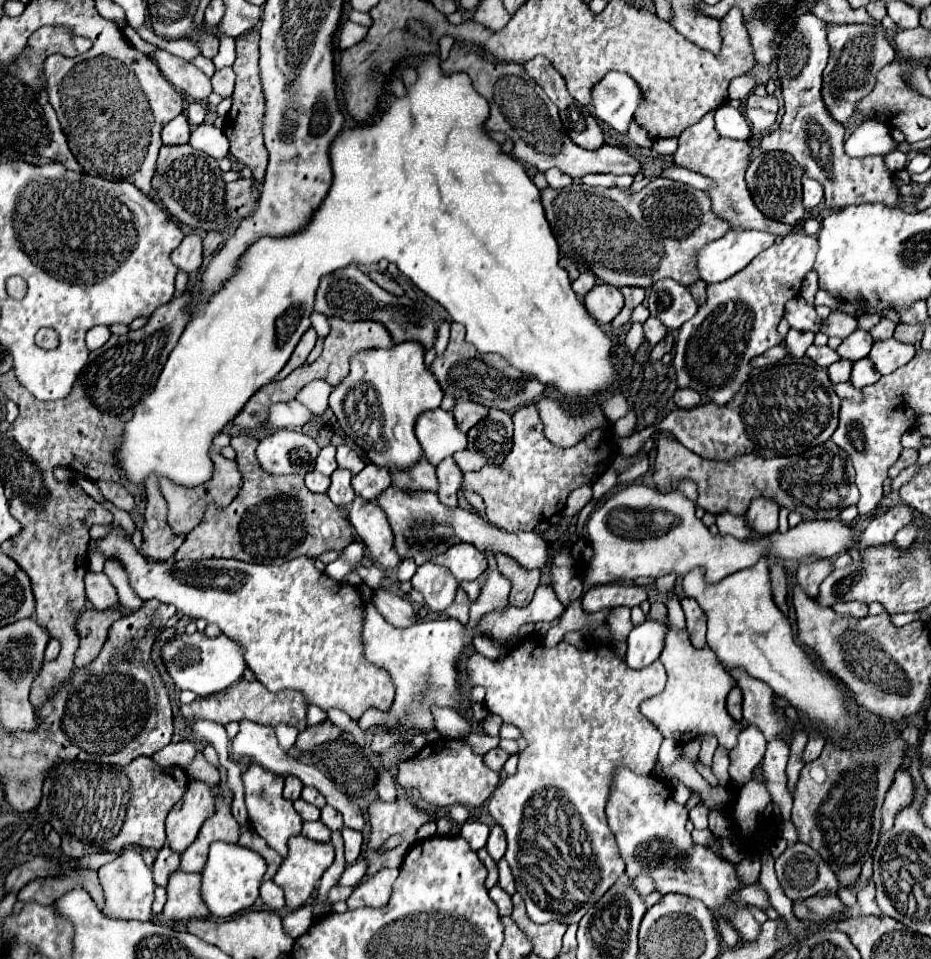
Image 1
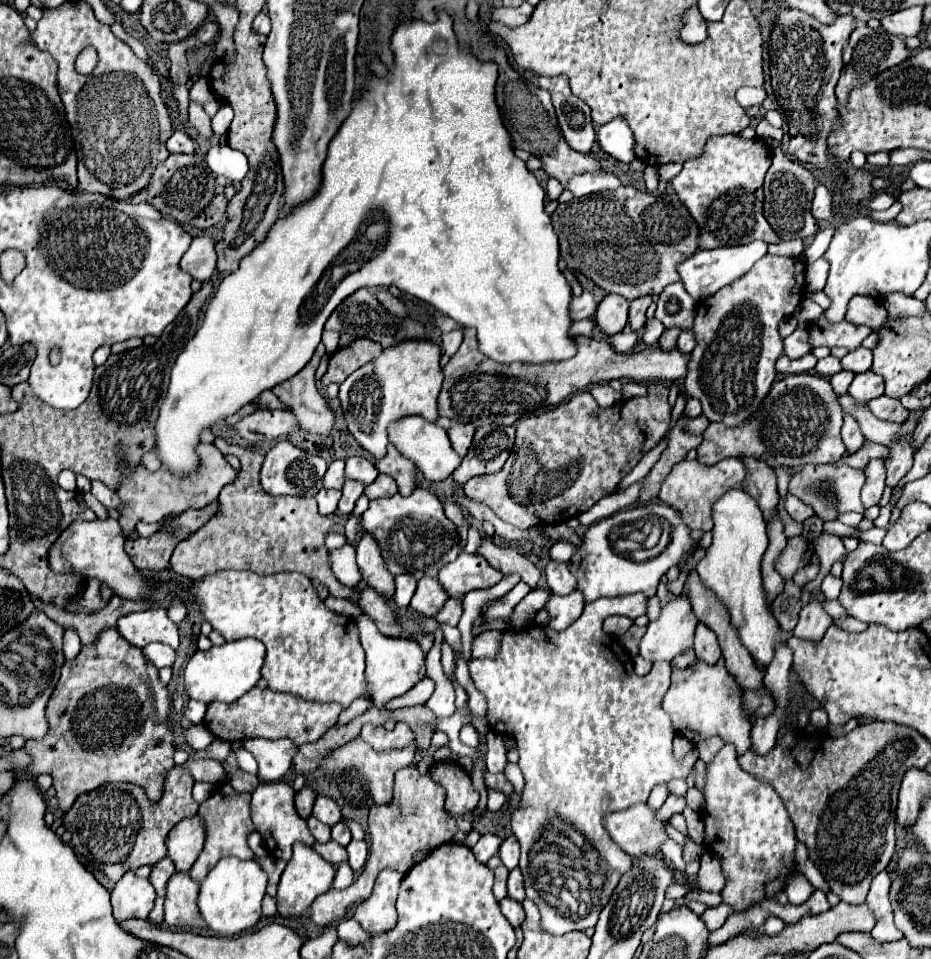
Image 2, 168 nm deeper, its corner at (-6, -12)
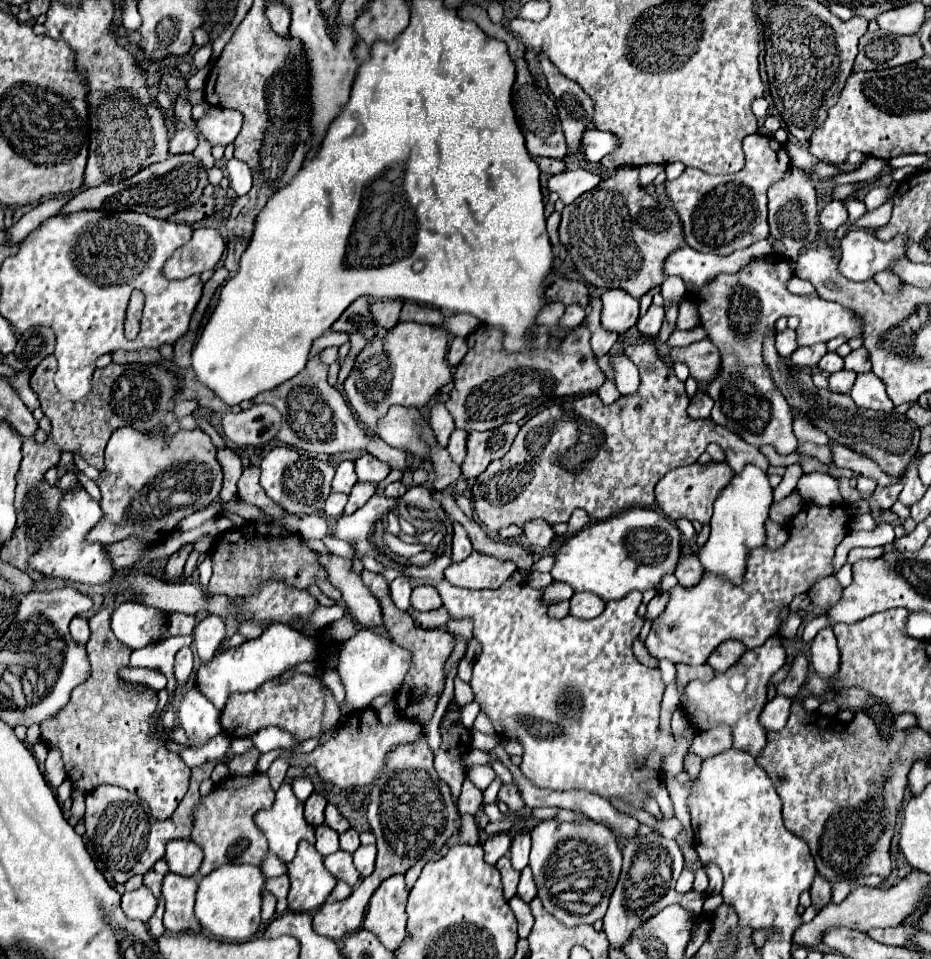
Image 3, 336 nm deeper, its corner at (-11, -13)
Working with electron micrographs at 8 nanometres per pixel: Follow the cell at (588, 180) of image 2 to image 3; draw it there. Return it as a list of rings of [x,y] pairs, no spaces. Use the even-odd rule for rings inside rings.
[[[578,168],[578,170],[566,170],[566,172],[550,176],[546,182],[546,188],[550,192],[558,192],[558,196],[564,204],[570,204],[580,194],[592,190],[598,182],[600,182],[600,176]]]

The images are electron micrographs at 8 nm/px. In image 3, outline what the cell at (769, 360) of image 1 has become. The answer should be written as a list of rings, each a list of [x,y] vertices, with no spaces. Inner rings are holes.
[[[822,342],[822,344],[808,346],[808,348],[798,348],[798,350],[790,356],[790,360],[792,360],[792,364],[796,364],[796,366],[808,366],[808,368],[812,370],[812,368],[816,368],[816,364],[820,362],[820,358],[822,358],[826,352],[828,352],[828,350],[826,350],[826,344]]]

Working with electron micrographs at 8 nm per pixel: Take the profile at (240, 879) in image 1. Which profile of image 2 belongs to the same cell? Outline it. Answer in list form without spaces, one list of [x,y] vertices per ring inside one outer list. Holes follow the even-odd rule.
[[[223,857],[205,877],[199,891],[199,911],[207,927],[223,937],[233,937],[241,931],[251,929],[261,919],[261,901],[267,887],[267,875],[251,859],[243,861],[237,857]]]

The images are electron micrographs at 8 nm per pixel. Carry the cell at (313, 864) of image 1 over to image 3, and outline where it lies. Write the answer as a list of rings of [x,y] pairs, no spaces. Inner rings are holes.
[[[302,842],[294,860],[288,864],[290,892],[288,892],[288,910],[290,912],[312,912],[320,908],[336,886],[336,878],[322,864],[318,850]]]

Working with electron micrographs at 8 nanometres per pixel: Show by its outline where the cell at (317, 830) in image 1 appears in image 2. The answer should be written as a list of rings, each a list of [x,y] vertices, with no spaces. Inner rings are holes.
[[[329,841],[329,843],[315,843],[313,849],[315,849],[325,861],[329,861],[329,863],[333,863],[333,865],[339,865],[339,863],[347,861],[347,851],[345,851],[339,843],[333,843],[333,841]]]

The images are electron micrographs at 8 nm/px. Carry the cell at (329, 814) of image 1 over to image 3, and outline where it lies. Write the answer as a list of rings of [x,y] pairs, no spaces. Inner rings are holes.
[[[346,830],[344,834],[340,834],[340,848],[346,850],[346,852],[356,852],[360,846],[360,840],[358,840],[358,832],[356,830]]]

